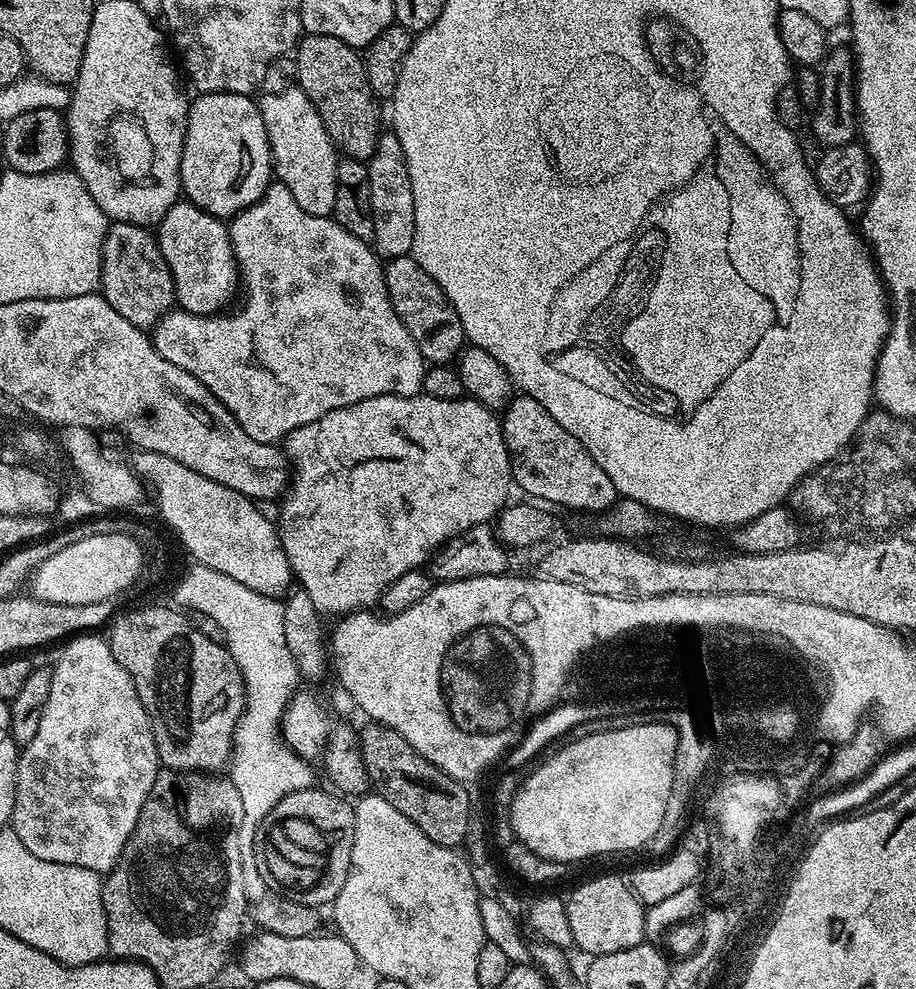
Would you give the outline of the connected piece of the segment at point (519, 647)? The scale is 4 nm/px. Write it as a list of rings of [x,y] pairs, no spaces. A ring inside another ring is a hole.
[[[505,574],[502,576],[479,576],[478,578],[466,578],[465,580],[446,580],[437,583],[422,598],[422,602],[414,602],[410,610],[402,610],[391,614],[379,614],[375,616],[372,610],[361,610],[349,612],[341,615],[335,621],[336,629],[330,632],[330,656],[336,659],[336,672],[340,675],[339,687],[349,692],[353,705],[357,709],[368,715],[369,721],[377,724],[384,724],[390,730],[402,734],[422,758],[426,758],[438,770],[442,770],[446,775],[453,776],[455,780],[469,782],[476,780],[496,759],[500,760],[520,741],[526,731],[529,722],[541,717],[561,699],[560,695],[565,695],[570,681],[573,679],[572,671],[577,671],[579,661],[577,656],[593,642],[616,636],[616,633],[624,632],[629,628],[636,628],[636,625],[659,625],[659,624],[703,624],[713,625],[721,622],[731,624],[752,624],[752,616],[744,620],[744,616],[732,616],[732,604],[724,600],[724,592],[718,594],[666,594],[665,596],[638,596],[629,598],[627,596],[607,596],[606,594],[590,594],[578,586],[570,586],[566,582],[554,582],[532,576],[512,576]]]

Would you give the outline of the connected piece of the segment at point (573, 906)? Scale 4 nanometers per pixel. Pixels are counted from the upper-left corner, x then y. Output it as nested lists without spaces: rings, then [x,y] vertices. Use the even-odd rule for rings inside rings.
[[[600,876],[597,880],[588,880],[580,884],[569,896],[566,896],[568,917],[570,918],[570,934],[573,945],[584,952],[589,952],[589,957],[595,958],[602,954],[614,954],[618,950],[630,950],[630,946],[645,943],[644,939],[644,913],[645,905],[632,893],[631,887],[624,884],[616,876]]]

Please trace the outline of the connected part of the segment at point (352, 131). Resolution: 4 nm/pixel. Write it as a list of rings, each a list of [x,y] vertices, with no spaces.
[[[305,35],[294,49],[295,56],[295,83],[314,102],[333,144],[344,156],[367,162],[378,146],[382,129],[378,98],[370,90],[361,53],[338,38]]]

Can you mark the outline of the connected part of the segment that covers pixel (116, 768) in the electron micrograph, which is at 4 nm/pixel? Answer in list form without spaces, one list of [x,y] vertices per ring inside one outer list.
[[[77,634],[63,645],[56,664],[51,665],[52,681],[50,682],[50,698],[46,698],[46,710],[42,710],[42,723],[38,726],[38,734],[30,738],[30,742],[23,745],[16,761],[16,801],[10,821],[11,831],[22,838],[22,846],[30,850],[30,854],[38,854],[46,862],[58,862],[66,866],[82,866],[86,870],[94,870],[101,874],[107,874],[116,866],[116,861],[124,854],[124,848],[128,845],[128,839],[132,837],[136,829],[138,818],[142,814],[142,806],[154,786],[157,776],[162,771],[160,755],[154,742],[152,723],[147,710],[142,706],[142,698],[138,698],[138,690],[134,690],[134,682],[126,670],[114,658],[107,639],[100,634]]]

